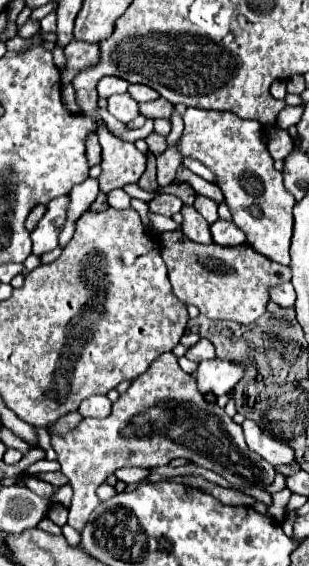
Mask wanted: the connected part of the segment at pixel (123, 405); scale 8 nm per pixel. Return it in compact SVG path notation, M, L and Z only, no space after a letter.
M164 353L164 357L152 361L112 405L108 417L80 421L72 433L52 437L52 447L62 465L62 473L74 489L68 525L78 531L84 529L90 513L100 505L96 489L120 467L158 467L168 465L176 457L184 457L240 487L266 489L276 477L276 469L248 449L242 427L222 407L208 407L196 389L196 377L180 369L174 353Z

